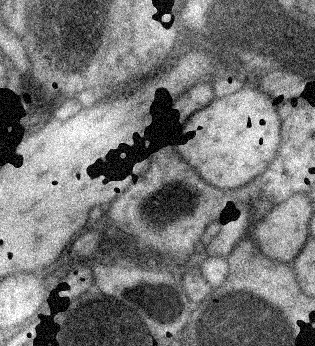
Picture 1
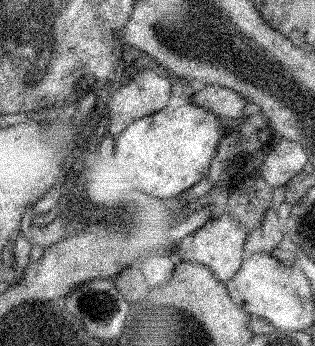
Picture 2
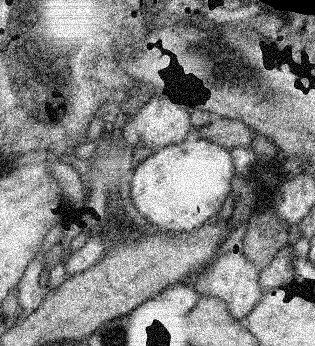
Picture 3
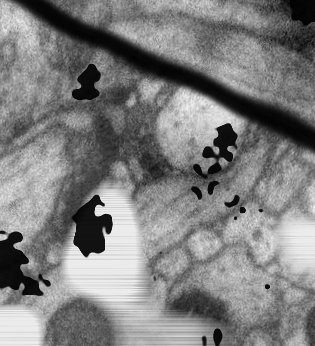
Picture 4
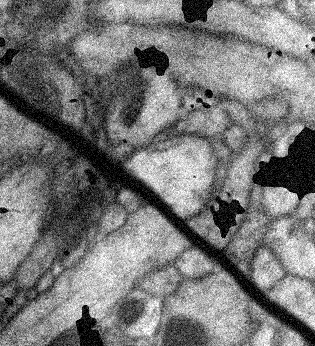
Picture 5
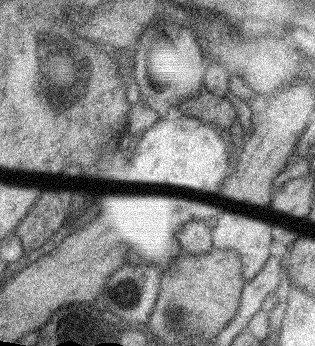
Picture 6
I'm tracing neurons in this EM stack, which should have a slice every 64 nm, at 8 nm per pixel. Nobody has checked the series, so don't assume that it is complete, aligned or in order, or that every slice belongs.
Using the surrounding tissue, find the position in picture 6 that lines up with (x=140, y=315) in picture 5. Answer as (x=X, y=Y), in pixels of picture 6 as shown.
(x=138, y=295)

